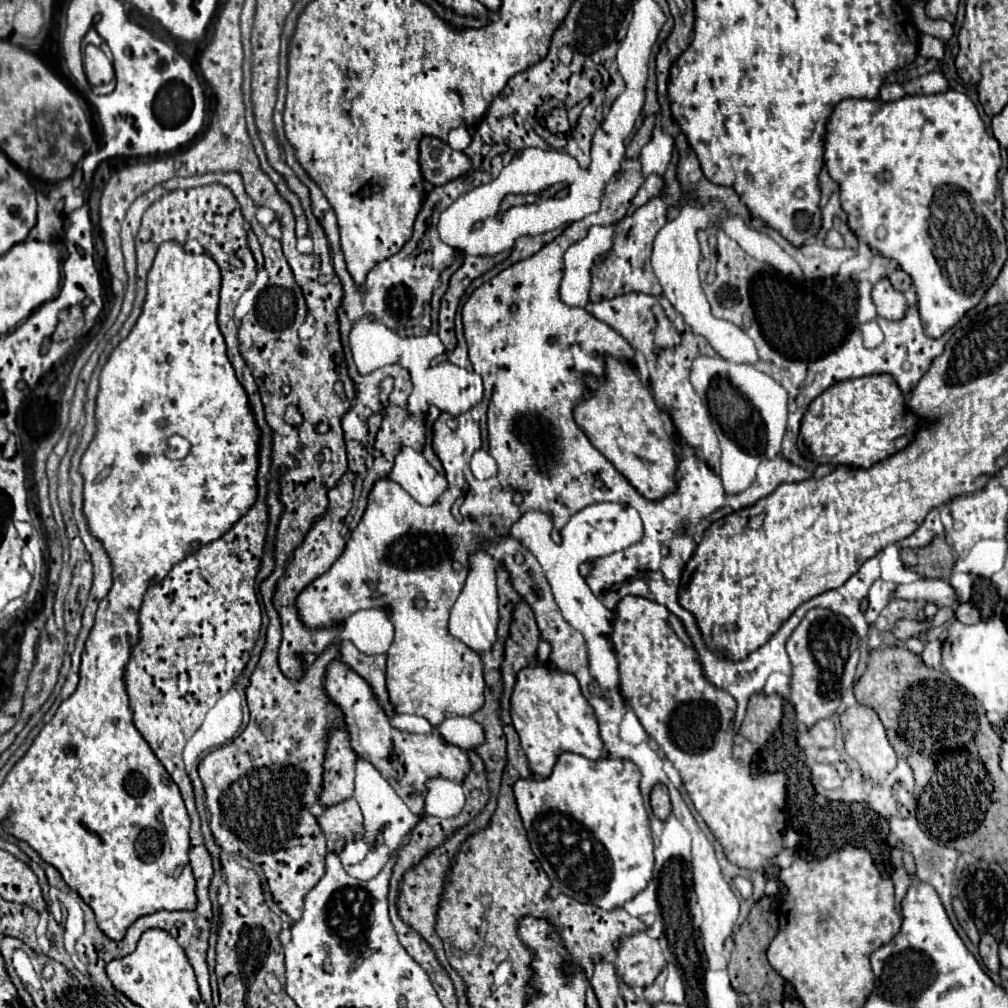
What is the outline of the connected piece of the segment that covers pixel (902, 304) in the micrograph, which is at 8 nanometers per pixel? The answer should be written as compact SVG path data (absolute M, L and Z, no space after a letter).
M883 279L873 287L873 303L877 307L879 317L885 317L889 321L901 319L907 313L907 301L903 293L893 289L889 279Z

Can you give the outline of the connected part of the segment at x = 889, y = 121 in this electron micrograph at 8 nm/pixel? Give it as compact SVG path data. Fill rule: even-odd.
M957 91L937 93L937 95L907 95L897 101L883 103L879 99L845 99L841 101L827 123L827 131L823 137L823 161L833 181L839 183L839 195L841 195L841 207L847 213L849 229L855 233L857 239L861 239L867 247L875 249L883 257L895 259L899 267L911 277L917 293L917 309L921 315L921 323L925 329L925 335L931 339L941 337L947 329L957 325L967 311L979 305L979 301L985 297L985 293L995 283L997 275L1001 273L1005 261L1007 261L1007 245L1005 245L1005 229L1001 227L1001 221L995 217L991 203L995 201L997 191L997 171L1001 169L1001 153L997 139L989 137L985 133L983 119L979 117L979 111L975 109L973 101Z

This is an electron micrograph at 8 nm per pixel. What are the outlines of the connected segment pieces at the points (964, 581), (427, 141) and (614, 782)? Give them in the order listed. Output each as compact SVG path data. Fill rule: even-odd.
M950 575L949 584L955 589L960 603L966 603L971 598L971 591L973 586L973 579L963 577L963 575Z
M425 137L419 149L423 177L433 185L445 185L471 169L471 159L465 153L453 151L441 139Z
M559 755L549 779L529 777L515 783L513 791L531 849L555 889L579 903L613 911L647 887L653 875L653 835L639 781L639 769L631 761L613 757L589 761L581 755Z

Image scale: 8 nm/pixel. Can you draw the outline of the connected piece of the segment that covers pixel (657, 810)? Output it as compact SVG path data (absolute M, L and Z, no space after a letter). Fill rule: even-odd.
M655 785L653 793L651 793L651 809L655 813L657 819L667 821L671 815L671 801L669 801L669 793L665 785Z

